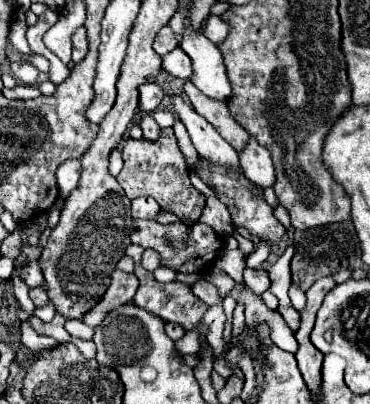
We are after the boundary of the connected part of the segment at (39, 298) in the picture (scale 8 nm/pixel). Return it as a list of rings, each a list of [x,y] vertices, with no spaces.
[[[34,287],[34,289],[30,289],[30,299],[34,301],[36,307],[44,307],[44,305],[48,305],[48,301],[50,301],[44,287]]]

